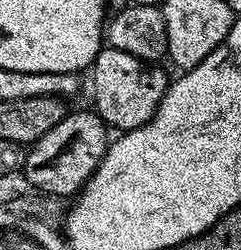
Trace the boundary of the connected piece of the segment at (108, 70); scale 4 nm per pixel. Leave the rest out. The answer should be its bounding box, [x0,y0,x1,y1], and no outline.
[89,46,169,133]

